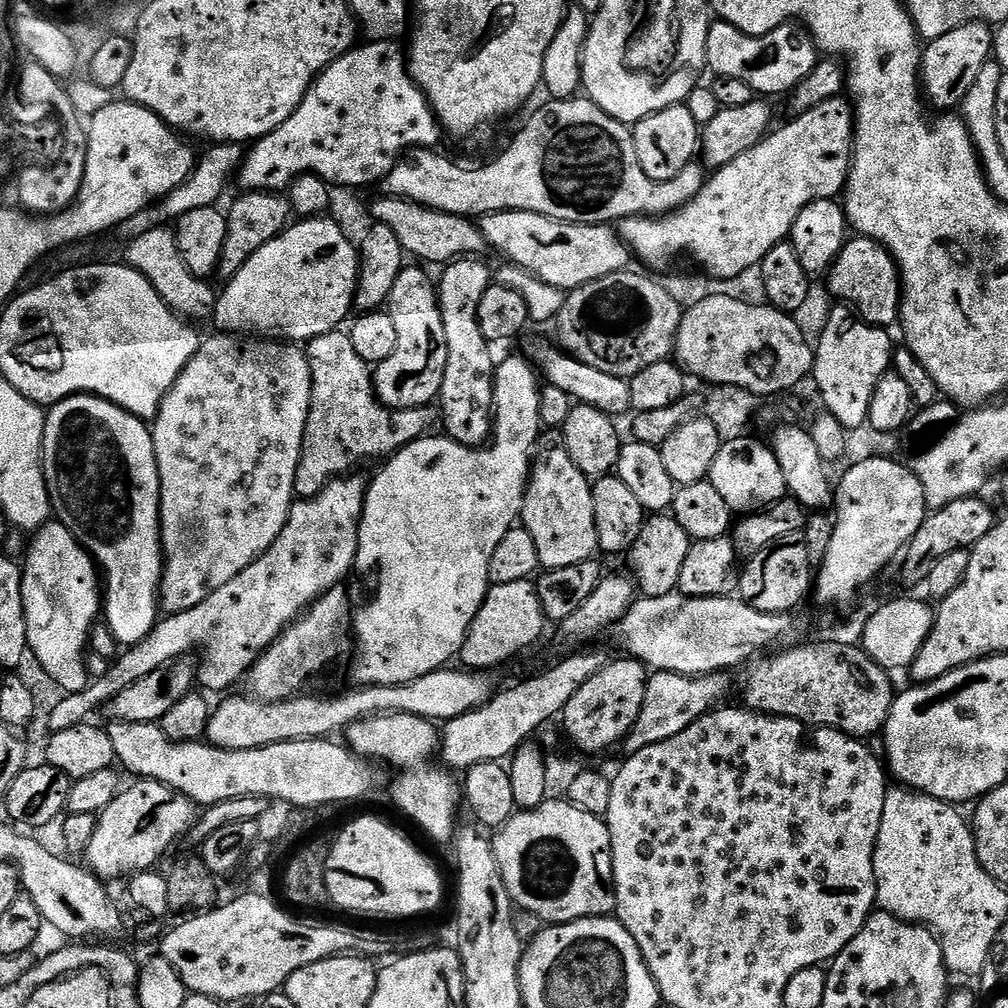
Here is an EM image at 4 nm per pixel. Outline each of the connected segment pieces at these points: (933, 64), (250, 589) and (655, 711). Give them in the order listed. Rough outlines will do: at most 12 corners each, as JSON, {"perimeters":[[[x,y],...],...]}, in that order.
{"perimeters":[[[983,20],[923,45],[920,82],[956,110],[992,56]],[[333,478],[198,606],[61,695],[49,733],[204,652],[227,693],[356,566],[369,481]],[[653,671],[625,753],[682,734],[723,705],[727,671]]]}

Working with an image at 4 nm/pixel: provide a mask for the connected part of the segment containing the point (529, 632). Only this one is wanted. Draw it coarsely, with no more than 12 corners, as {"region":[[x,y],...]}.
{"region":[[532,580],[492,584],[458,657],[493,670],[544,632]]}

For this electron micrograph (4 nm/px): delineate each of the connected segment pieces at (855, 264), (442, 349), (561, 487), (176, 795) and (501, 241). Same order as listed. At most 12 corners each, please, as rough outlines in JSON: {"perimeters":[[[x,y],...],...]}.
{"perimeters":[[[849,239],[826,273],[837,301],[891,329],[900,271],[876,241]],[[406,266],[386,310],[398,343],[375,365],[386,408],[426,408],[446,374],[437,285]],[[562,446],[532,461],[520,511],[541,569],[597,555],[589,477]],[[157,780],[96,816],[87,867],[105,882],[147,872],[198,816]],[[533,212],[478,223],[489,249],[561,290],[629,267],[607,224]]]}

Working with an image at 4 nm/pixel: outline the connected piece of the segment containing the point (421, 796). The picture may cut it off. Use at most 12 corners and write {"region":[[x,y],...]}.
{"region":[[381,712],[347,747],[400,771],[392,800],[430,839],[453,839],[462,788],[432,765],[433,721]]}

